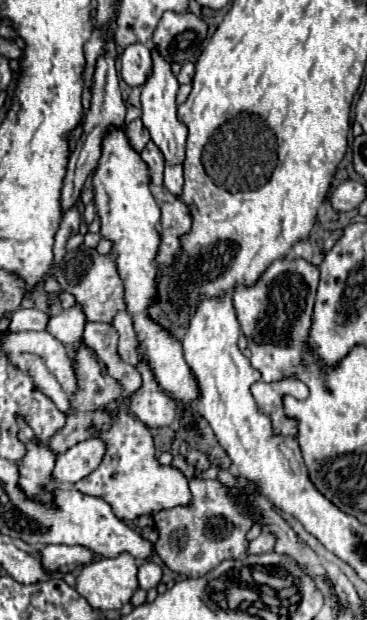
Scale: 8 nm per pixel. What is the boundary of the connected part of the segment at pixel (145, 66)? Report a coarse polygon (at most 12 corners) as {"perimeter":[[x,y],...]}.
{"perimeter":[[130,44],[120,56],[120,76],[142,86],[152,70],[150,48]]}

